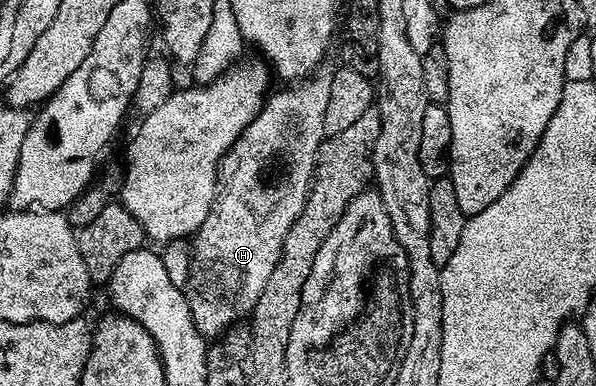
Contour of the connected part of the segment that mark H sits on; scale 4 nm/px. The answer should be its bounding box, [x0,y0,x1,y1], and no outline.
[184,62,334,337]

